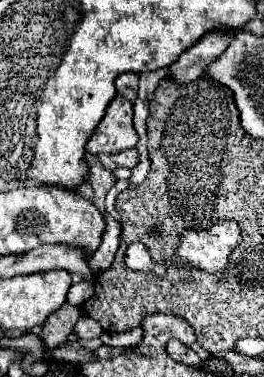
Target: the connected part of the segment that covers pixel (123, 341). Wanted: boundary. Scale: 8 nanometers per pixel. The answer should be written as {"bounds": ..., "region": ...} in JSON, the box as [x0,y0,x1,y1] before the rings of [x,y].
{"bounds":[101,328,143,346],"region":[[[135,328],[131,332],[123,332],[123,334],[101,334],[101,340],[107,344],[107,346],[135,346],[139,340],[141,340],[143,332],[141,328]]]}

